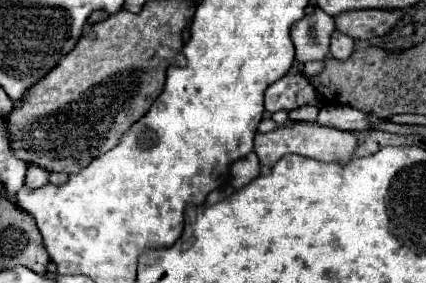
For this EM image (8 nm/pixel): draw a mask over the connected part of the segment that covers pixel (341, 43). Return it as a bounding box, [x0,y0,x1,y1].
[331,31,353,59]

